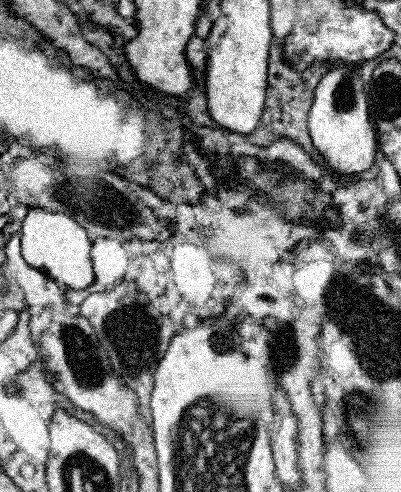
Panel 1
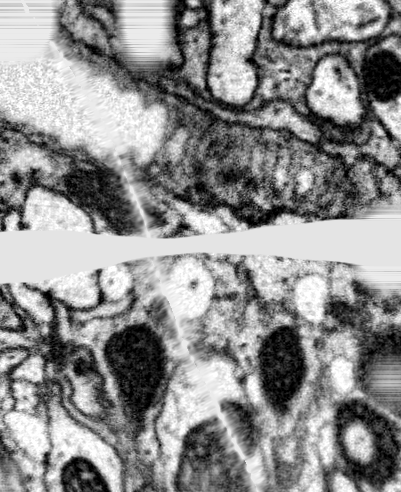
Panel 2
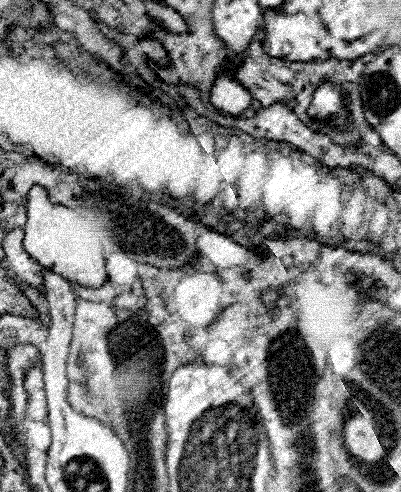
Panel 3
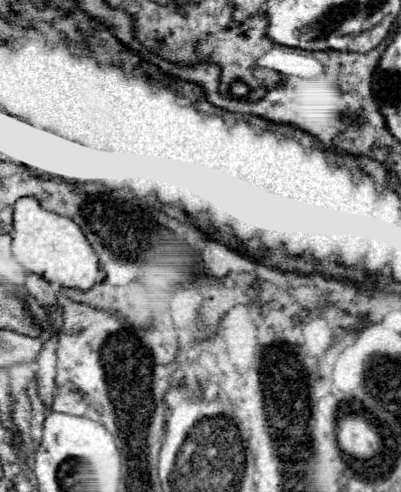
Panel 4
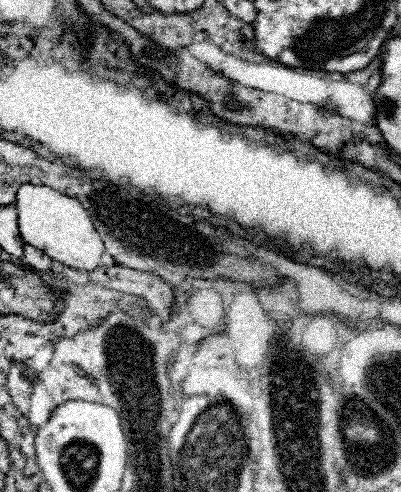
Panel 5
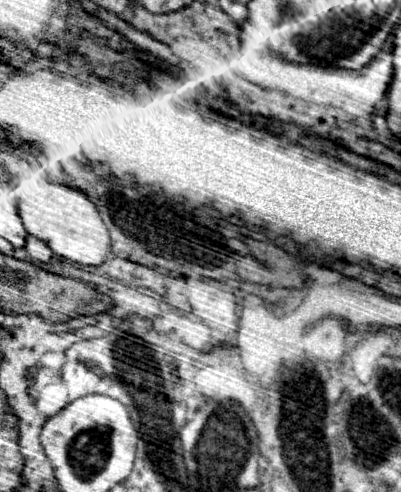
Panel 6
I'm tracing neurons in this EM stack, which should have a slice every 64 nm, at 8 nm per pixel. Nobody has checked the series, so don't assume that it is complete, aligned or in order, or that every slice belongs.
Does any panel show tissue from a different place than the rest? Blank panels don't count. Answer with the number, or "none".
none

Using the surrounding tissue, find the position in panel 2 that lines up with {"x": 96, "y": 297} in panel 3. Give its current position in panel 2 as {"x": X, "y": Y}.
{"x": 95, "y": 313}

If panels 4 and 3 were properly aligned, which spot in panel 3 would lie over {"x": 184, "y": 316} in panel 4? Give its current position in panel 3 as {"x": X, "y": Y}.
{"x": 192, "y": 312}

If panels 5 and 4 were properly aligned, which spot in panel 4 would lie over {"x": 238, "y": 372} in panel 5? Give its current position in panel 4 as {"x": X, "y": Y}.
{"x": 234, "y": 388}

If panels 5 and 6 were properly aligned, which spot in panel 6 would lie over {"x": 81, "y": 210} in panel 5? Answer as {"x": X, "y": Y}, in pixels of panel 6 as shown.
{"x": 88, "y": 207}

